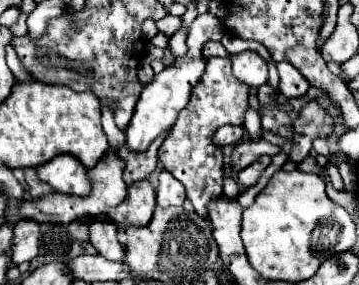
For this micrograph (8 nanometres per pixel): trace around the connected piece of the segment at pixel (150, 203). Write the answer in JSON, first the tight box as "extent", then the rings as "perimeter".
{"extent":[109,179,155,227],"perimeter":[[[145,179],[139,183],[133,183],[127,189],[127,197],[123,203],[119,203],[113,209],[113,215],[109,211],[109,217],[115,223],[121,225],[135,225],[135,227],[145,227],[151,221],[155,209],[155,189],[153,185]]]}

